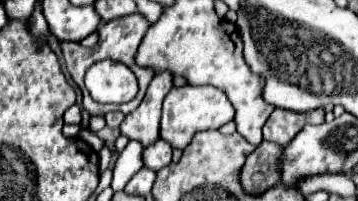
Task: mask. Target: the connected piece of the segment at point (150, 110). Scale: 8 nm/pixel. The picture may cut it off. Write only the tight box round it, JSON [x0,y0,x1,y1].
[120,72,172,146]

